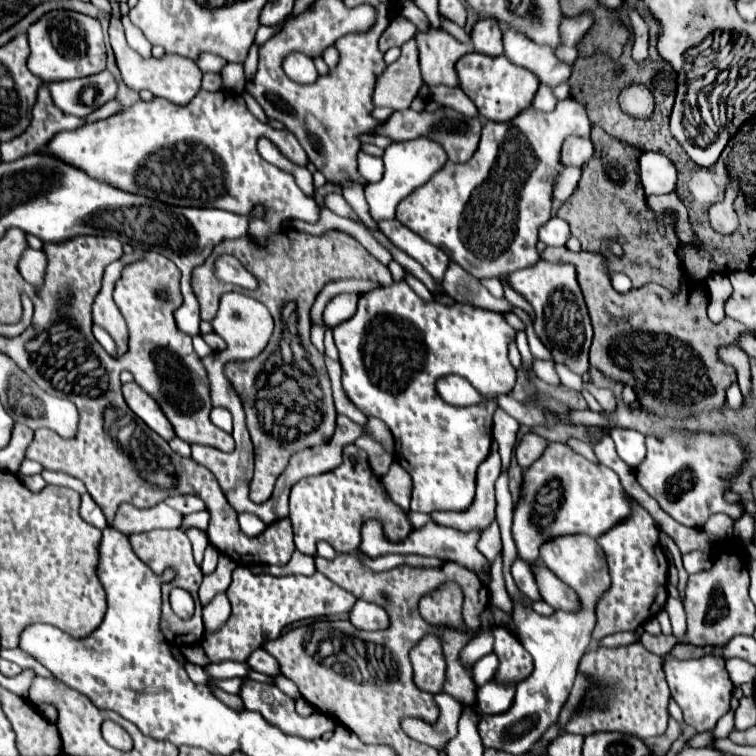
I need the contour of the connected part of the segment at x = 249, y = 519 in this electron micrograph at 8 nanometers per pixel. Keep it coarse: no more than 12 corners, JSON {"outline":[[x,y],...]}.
{"outline":[[238,514],[242,532],[258,536],[266,524],[254,514]]}

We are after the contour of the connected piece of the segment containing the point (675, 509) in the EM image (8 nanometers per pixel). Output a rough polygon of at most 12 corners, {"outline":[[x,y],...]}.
{"outline":[[718,434],[646,436],[640,486],[680,524],[742,508],[724,480],[742,444]]}

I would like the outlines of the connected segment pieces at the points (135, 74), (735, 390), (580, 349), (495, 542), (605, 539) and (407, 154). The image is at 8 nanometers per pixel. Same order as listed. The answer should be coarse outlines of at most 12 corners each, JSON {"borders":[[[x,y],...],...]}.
{"borders":[[[112,16],[108,32],[124,82],[188,104],[202,72],[178,54],[142,58]],[[738,384],[726,390],[726,404],[734,412],[742,410],[744,400]],[[574,266],[504,276],[554,362],[584,376],[592,326]],[[500,526],[484,528],[478,550],[494,562],[502,552]],[[642,506],[598,538],[612,584],[594,640],[636,630],[668,598],[660,530]],[[428,136],[390,144],[382,180],[366,184],[374,222],[448,162]]]}

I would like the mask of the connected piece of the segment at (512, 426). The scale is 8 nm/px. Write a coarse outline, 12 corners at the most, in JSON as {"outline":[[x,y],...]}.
{"outline":[[496,410],[492,434],[500,446],[502,472],[508,470],[518,422]]}

